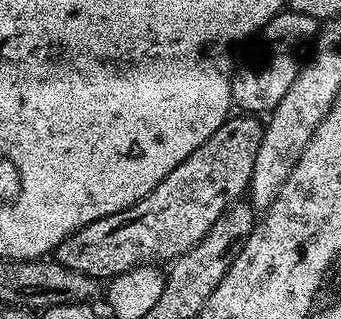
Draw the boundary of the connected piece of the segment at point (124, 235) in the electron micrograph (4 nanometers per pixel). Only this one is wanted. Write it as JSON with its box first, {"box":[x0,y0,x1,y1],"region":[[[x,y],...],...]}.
{"box":[62,115,265,279],"region":[[[232,115],[222,125],[217,125],[214,135],[202,143],[190,156],[183,161],[149,197],[140,197],[137,205],[129,204],[120,213],[111,213],[97,221],[77,230],[68,238],[63,246],[62,261],[70,268],[84,272],[93,279],[111,279],[128,269],[136,269],[138,265],[149,264],[158,259],[166,259],[171,263],[182,254],[190,251],[214,228],[230,208],[231,199],[240,199],[249,192],[252,183],[254,161],[264,140],[265,126],[259,125],[257,118],[252,115]]]}

